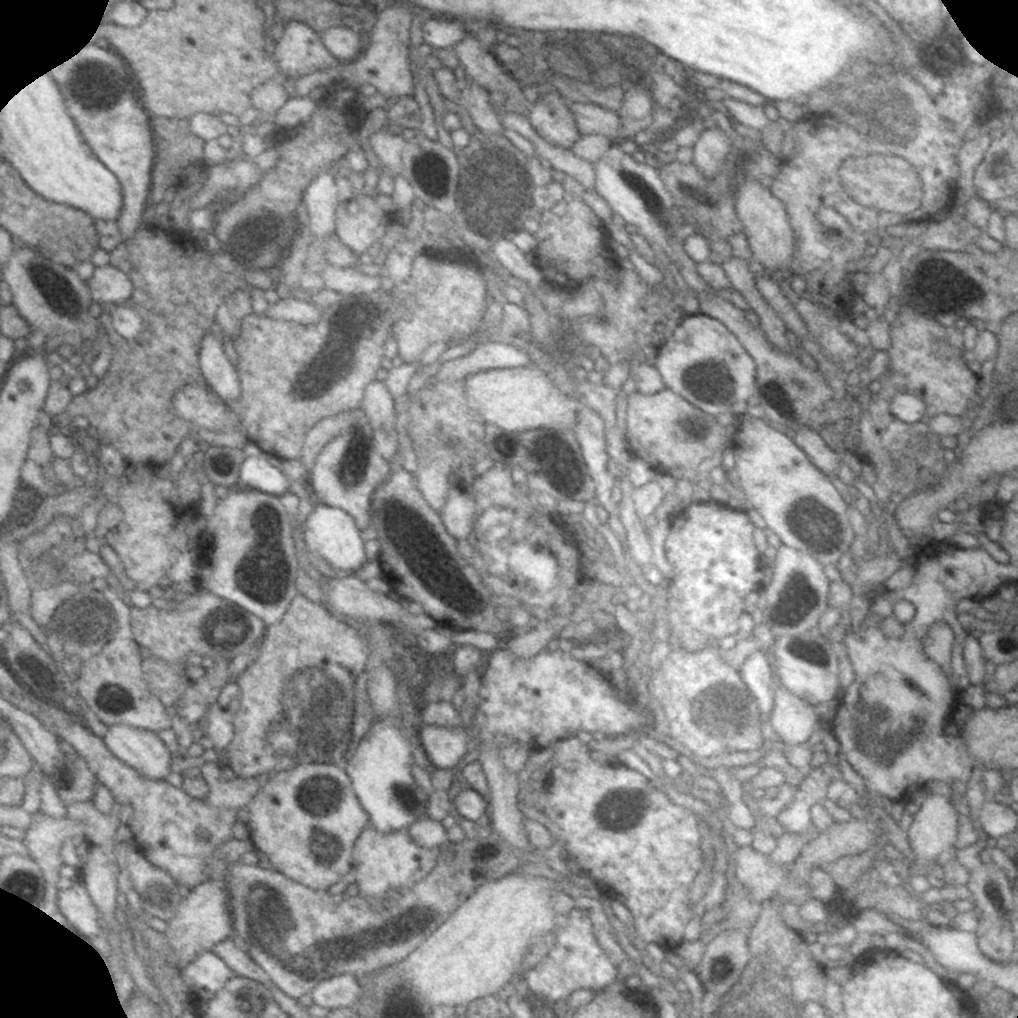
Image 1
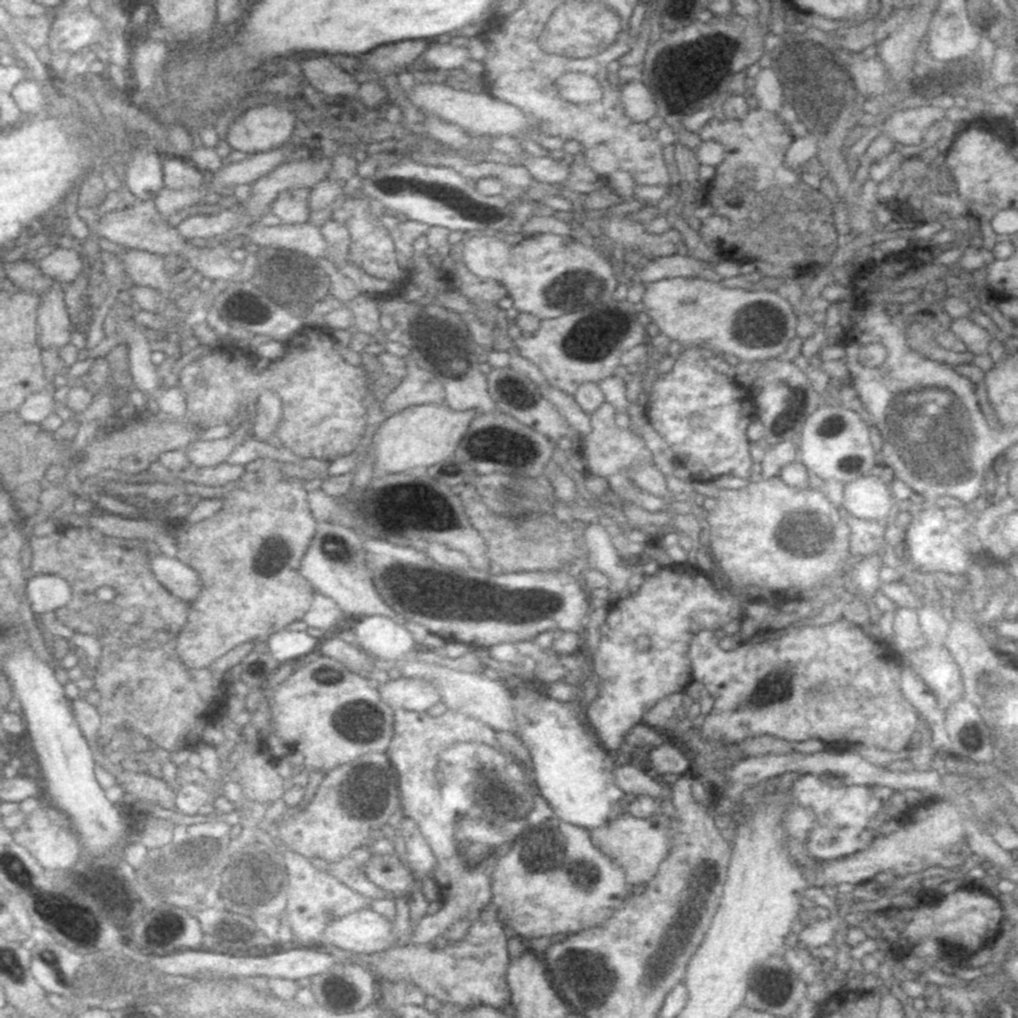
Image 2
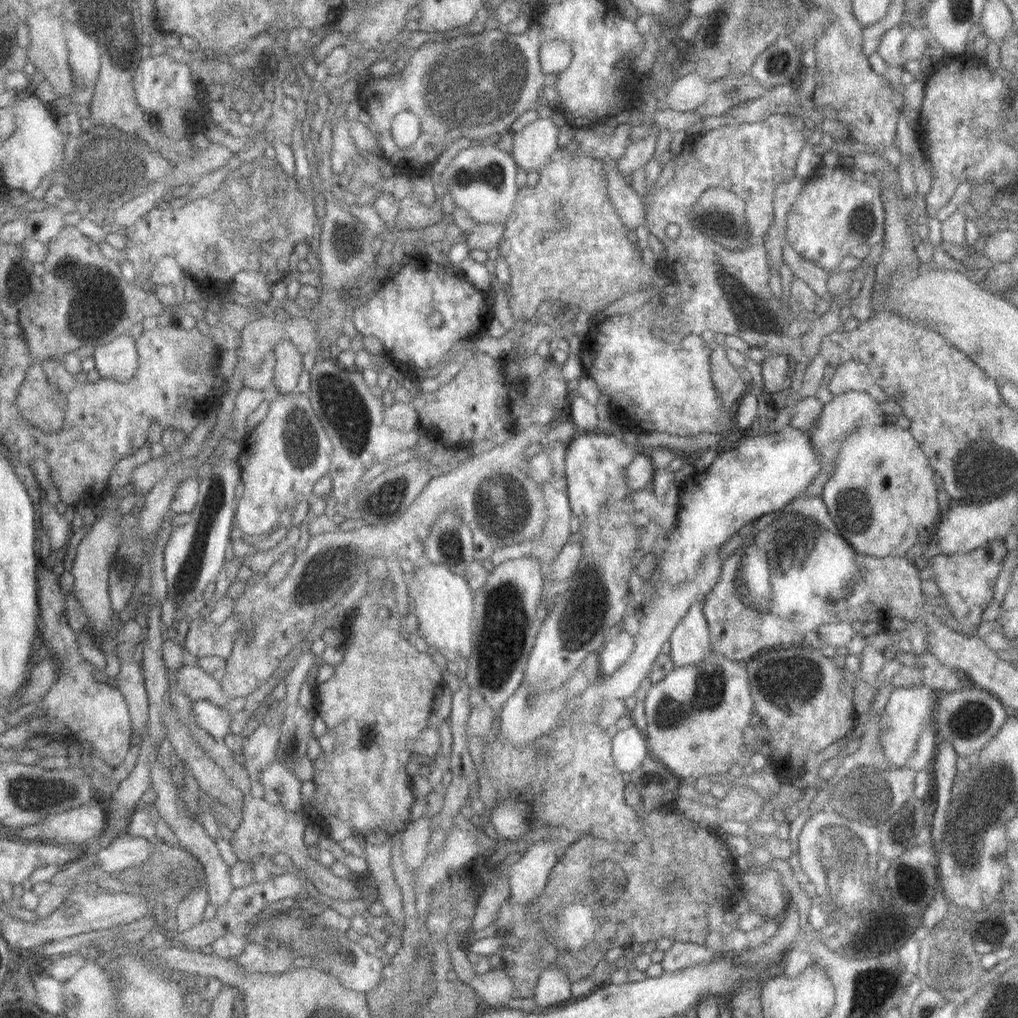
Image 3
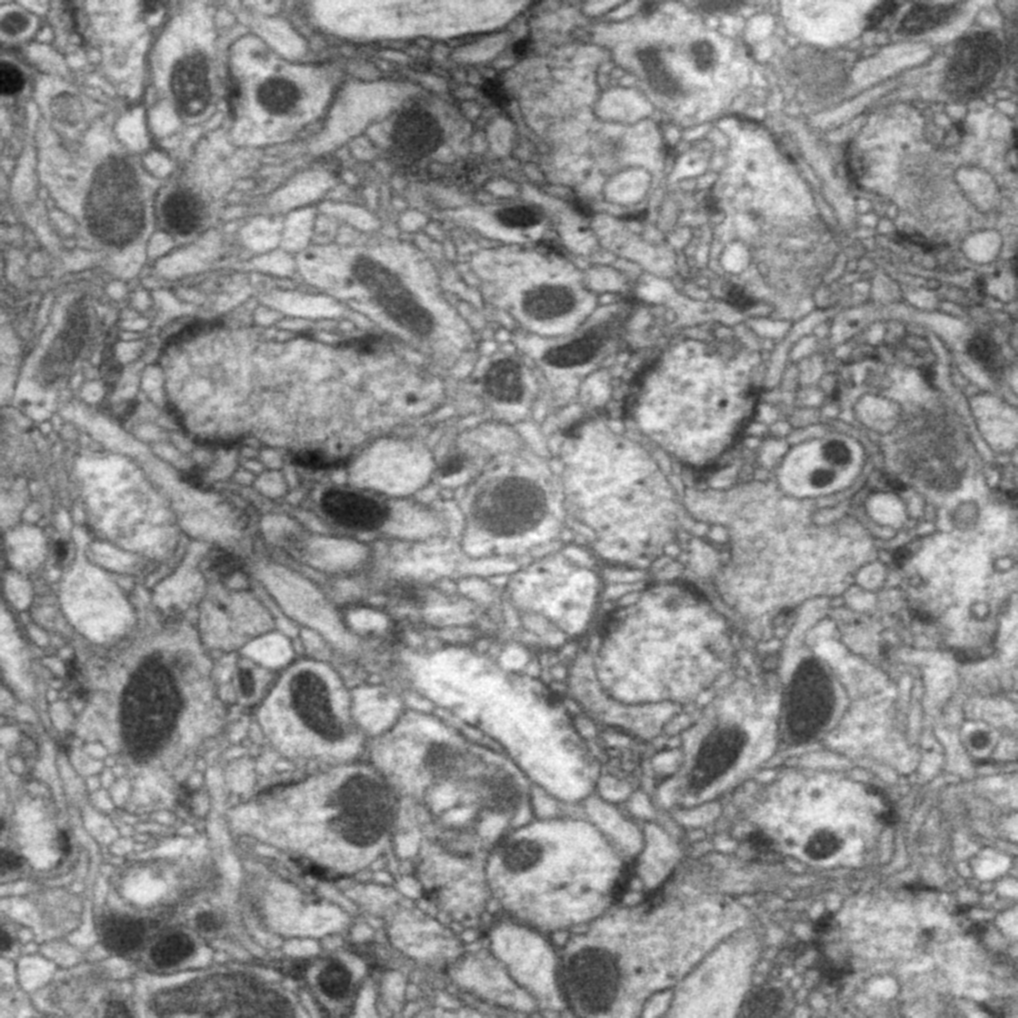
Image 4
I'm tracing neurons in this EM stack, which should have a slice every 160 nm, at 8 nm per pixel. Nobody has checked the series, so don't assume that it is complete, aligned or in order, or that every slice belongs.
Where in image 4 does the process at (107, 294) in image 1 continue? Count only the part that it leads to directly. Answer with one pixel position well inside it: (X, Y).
(17, 590)

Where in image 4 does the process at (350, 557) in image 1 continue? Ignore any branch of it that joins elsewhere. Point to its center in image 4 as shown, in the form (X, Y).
(366, 622)

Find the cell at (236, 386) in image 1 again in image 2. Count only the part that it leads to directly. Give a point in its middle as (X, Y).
(182, 581)

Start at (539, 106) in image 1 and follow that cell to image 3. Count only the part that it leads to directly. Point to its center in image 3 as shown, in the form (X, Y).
(216, 721)

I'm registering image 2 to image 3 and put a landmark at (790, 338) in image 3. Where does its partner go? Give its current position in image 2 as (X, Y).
(702, 775)

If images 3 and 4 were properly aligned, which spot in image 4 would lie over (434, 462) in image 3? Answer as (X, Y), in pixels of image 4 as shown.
(550, 430)

